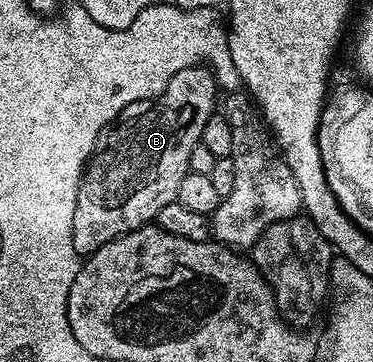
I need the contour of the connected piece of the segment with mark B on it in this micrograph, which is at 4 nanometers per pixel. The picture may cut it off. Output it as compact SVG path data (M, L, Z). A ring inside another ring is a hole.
M200 64L188 67L184 71L176 71L176 75L172 75L168 87L160 96L155 97L153 101L137 101L128 107L124 107L121 117L114 124L108 125L102 130L101 135L98 136L98 141L94 144L94 152L90 154L90 159L87 161L85 169L82 170L82 178L78 184L78 194L76 195L76 215L72 215L72 243L80 255L95 253L100 247L104 247L104 243L122 237L126 233L132 232L133 229L140 229L143 225L151 224L157 218L160 207L168 207L168 203L178 199L180 183L184 180L184 175L190 172L188 158L192 156L192 147L199 145L202 140L204 123L208 123L208 119L215 116L216 113L214 96L220 93L220 86L215 74L211 70L209 73L206 69L209 68L205 64Z

